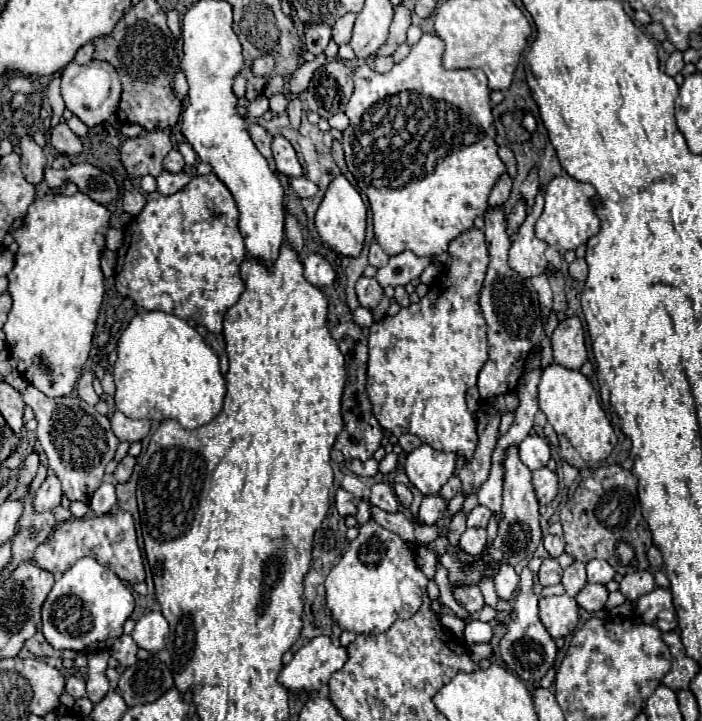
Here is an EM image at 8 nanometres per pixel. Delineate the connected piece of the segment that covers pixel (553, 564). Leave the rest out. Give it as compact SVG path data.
M546 558L540 566L540 572L538 572L538 580L542 586L554 586L558 584L562 578L562 566L558 564L558 560L554 558Z

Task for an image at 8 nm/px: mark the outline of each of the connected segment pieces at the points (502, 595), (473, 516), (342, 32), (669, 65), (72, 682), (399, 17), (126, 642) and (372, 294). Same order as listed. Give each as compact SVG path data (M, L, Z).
M500 564L498 574L494 576L494 584L496 584L496 592L500 600L512 600L514 592L516 592L516 584L518 584L518 574L514 572L512 566L508 564Z
M476 506L470 514L468 514L468 518L466 518L466 524L472 528L472 526L480 526L480 528L486 528L486 524L488 524L488 520L490 520L490 516L492 516L492 512L486 508L486 506Z
M346 14L342 16L334 28L332 28L332 40L342 46L342 44L348 44L350 38L352 38L352 28L354 28L354 20L356 20L356 14Z
M674 52L674 54L670 54L670 58L668 58L668 62L666 62L666 68L664 68L664 72L666 72L668 76L676 76L676 74L678 74L682 68L684 68L682 54L680 54L680 52Z
M72 676L66 680L66 692L74 698L82 698L82 696L86 696L86 682L82 678Z
M404 4L396 6L394 10L396 10L396 14L394 14L394 22L392 22L392 26L390 26L390 38L388 38L388 42L376 52L376 56L392 56L394 50L406 40L406 30L408 30L408 26L410 26L410 10L408 10Z
M122 634L120 638L116 638L116 644L112 646L112 656L120 662L120 666L132 666L136 662L136 652L138 646L130 634Z
M362 276L356 282L356 294L358 294L360 306L372 310L372 308L378 306L378 302L380 302L380 298L382 298L384 292L382 292L382 286L374 278L364 278Z

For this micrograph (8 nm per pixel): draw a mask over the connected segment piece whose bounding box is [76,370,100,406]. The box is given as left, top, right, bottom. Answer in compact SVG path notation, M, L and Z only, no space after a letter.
M90 370L84 372L84 374L80 376L80 380L78 380L76 390L78 390L78 396L80 396L84 402L88 402L88 404L94 406L94 404L100 400L100 396L94 392L94 388L92 388L92 380L94 380L92 372L90 372Z

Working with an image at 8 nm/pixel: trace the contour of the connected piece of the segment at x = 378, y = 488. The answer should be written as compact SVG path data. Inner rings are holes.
M384 482L372 486L370 504L378 506L378 508L382 508L382 510L386 510L386 512L398 512L398 508L400 508L392 486L388 486L388 484L384 484Z

